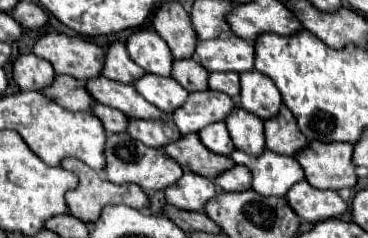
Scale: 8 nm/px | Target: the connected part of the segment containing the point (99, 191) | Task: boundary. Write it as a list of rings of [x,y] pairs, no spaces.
[[[63,158],[61,162],[63,168],[71,170],[73,174],[77,174],[79,178],[79,186],[75,190],[69,190],[67,192],[67,208],[69,208],[69,214],[83,220],[83,222],[93,222],[99,218],[101,214],[101,208],[107,206],[107,204],[125,204],[125,206],[131,206],[131,208],[145,208],[149,206],[149,200],[147,196],[143,194],[143,190],[135,184],[127,184],[127,186],[119,186],[119,184],[111,184],[109,180],[101,178],[99,174],[95,174],[95,170],[91,170],[87,164],[79,162],[77,158]]]

